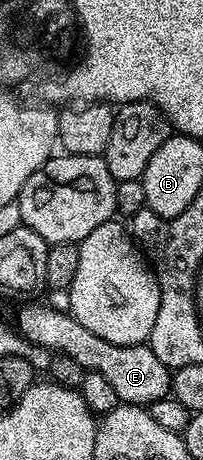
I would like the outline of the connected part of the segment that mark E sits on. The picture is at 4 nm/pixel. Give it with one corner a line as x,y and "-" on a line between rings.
36,302
25,303
28,305
18,314
16,328
20,335
40,348
72,358
85,371
101,374
113,387
121,403
151,406
153,402
163,400
171,393
171,369
159,362
157,355
147,344
122,347
116,343
108,343
87,330
86,326
82,326
71,313
32,303

